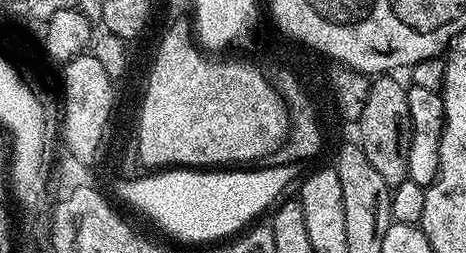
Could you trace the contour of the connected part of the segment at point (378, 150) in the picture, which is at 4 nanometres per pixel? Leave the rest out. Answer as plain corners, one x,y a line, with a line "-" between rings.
384,73
371,80
369,95
366,97
358,122
360,139
358,145
370,157
370,165
378,169
382,181
389,189
397,187
408,178
408,150
412,136
412,118
408,104
408,87
400,84
396,77

